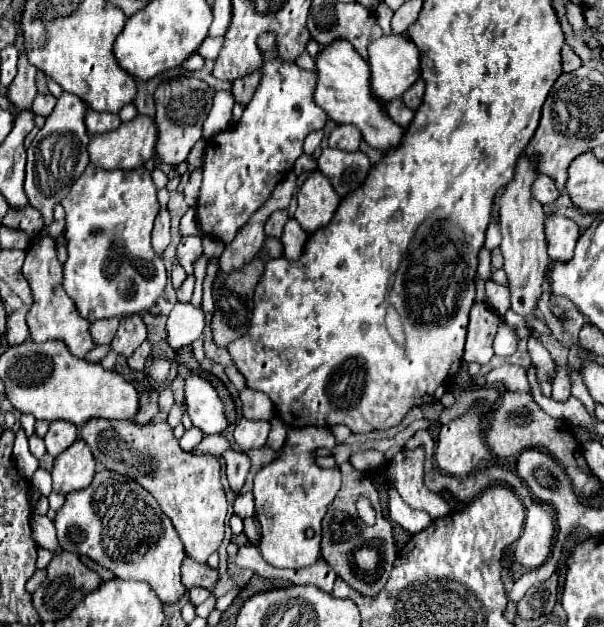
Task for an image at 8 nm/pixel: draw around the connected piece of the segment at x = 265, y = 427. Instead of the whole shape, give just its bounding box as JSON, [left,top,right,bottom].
[235,418,269,452]

